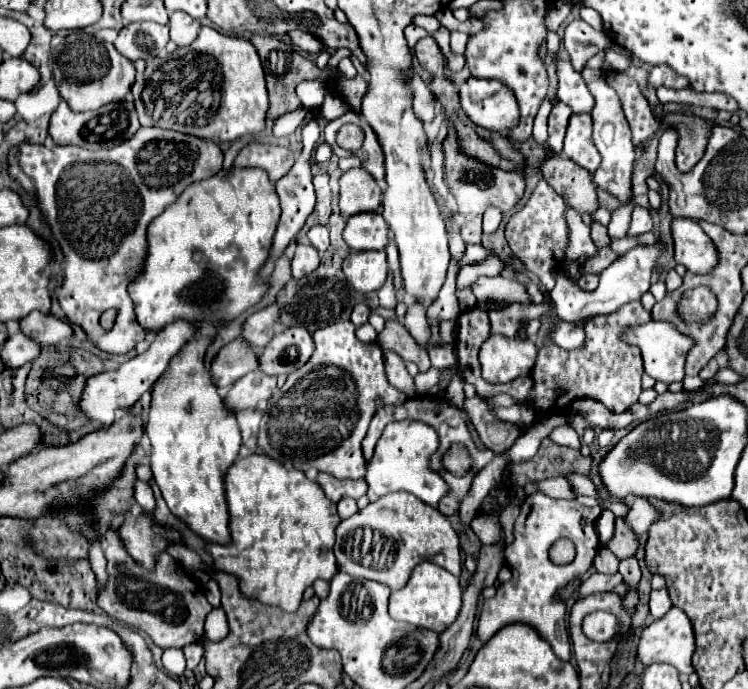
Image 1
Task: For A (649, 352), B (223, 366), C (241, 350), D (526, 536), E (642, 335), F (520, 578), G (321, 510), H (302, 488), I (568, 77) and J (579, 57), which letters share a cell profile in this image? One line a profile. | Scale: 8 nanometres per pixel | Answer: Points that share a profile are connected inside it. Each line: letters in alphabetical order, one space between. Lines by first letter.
A E
B C
D F
G H
I
J

